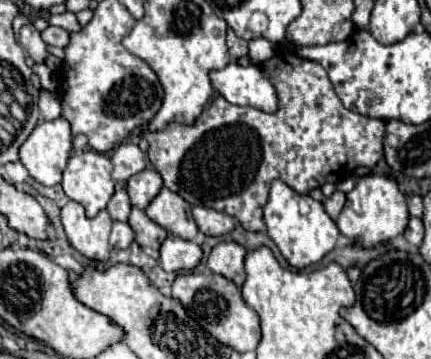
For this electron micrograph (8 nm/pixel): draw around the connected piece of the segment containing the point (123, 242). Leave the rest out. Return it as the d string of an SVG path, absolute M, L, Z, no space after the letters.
M114 222L112 234L110 234L110 246L112 248L128 248L134 240L134 230L128 222Z

